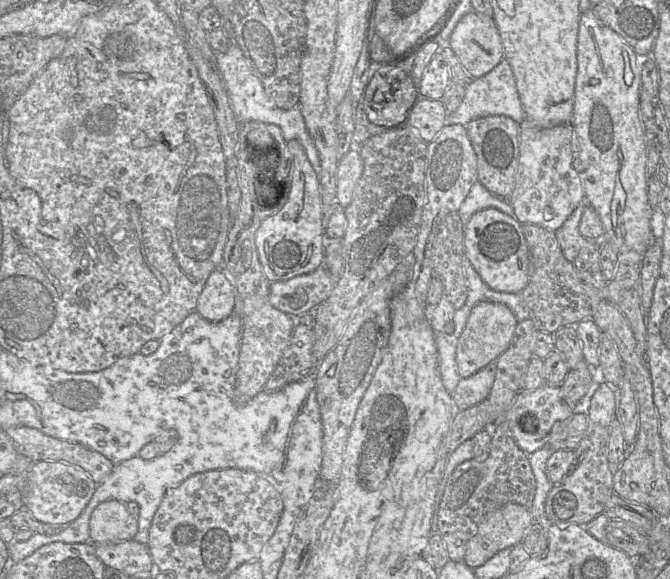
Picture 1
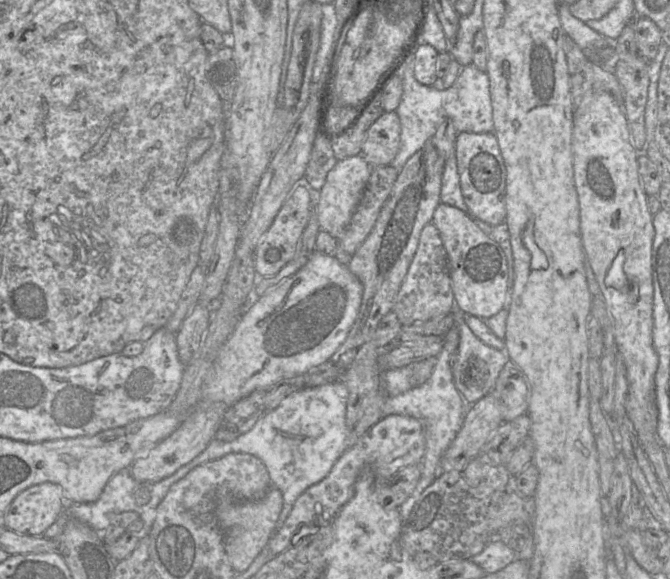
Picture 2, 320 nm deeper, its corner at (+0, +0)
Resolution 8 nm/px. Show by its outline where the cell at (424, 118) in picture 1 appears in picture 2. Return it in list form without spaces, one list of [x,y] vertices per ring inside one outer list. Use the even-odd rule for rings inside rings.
[[[396,111],[384,112],[368,129],[361,155],[370,166],[390,165],[400,148],[400,134]]]

